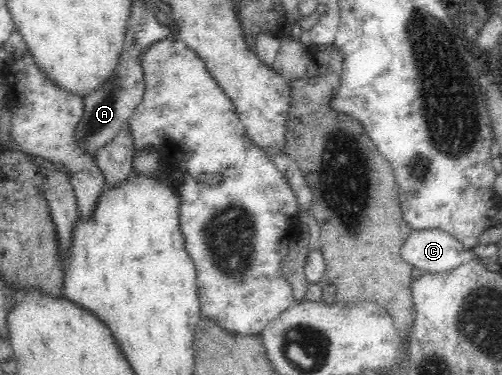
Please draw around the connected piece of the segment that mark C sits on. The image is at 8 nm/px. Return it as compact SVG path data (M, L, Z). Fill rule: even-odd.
M439 229L412 230L406 242L403 243L400 254L403 261L407 262L412 268L431 273L451 271L462 263L474 259L473 250L464 248L459 240Z

